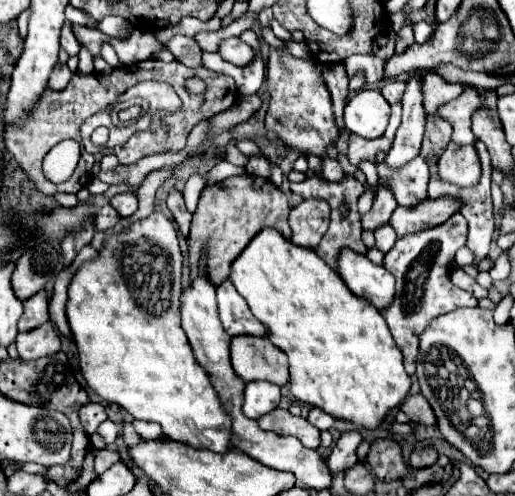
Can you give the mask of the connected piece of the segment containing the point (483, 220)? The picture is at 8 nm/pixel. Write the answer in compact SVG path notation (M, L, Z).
M474 140L478 158L480 158L482 178L474 188L459 188L449 182L442 180L438 175L430 177L428 184L428 196L432 199L440 198L440 196L454 196L462 202L460 206L460 214L468 220L468 242L466 246L474 252L474 264L478 264L480 260L484 260L488 256L490 250L490 242L492 242L492 234L494 234L494 216L492 216L492 196L491 196L491 176L492 166L490 166L490 154L484 144L480 140Z

